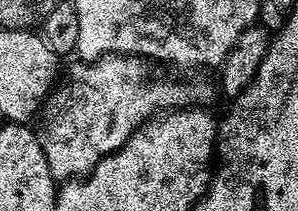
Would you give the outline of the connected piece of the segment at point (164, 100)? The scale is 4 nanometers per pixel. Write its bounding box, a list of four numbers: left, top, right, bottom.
[36,55,216,181]

